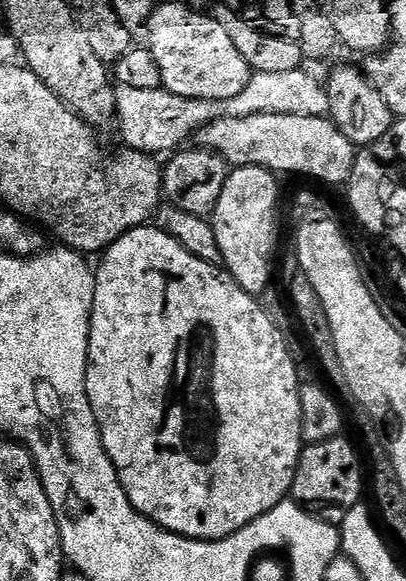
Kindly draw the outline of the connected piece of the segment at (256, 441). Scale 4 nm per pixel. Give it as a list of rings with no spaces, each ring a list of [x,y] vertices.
[[[151,224],[140,225],[121,235],[99,261],[100,266],[97,264],[94,269],[96,290],[88,344],[86,395],[90,399],[106,455],[110,463],[114,463],[118,479],[122,483],[122,491],[126,491],[130,503],[142,516],[148,517],[169,533],[190,537],[193,541],[220,541],[223,537],[233,537],[291,494],[292,480],[300,462],[302,378],[296,374],[292,353],[280,334],[283,333],[281,326],[264,314],[259,300],[253,294],[247,293],[217,266],[190,255],[190,251],[186,251],[178,239],[166,235],[159,227]]]

